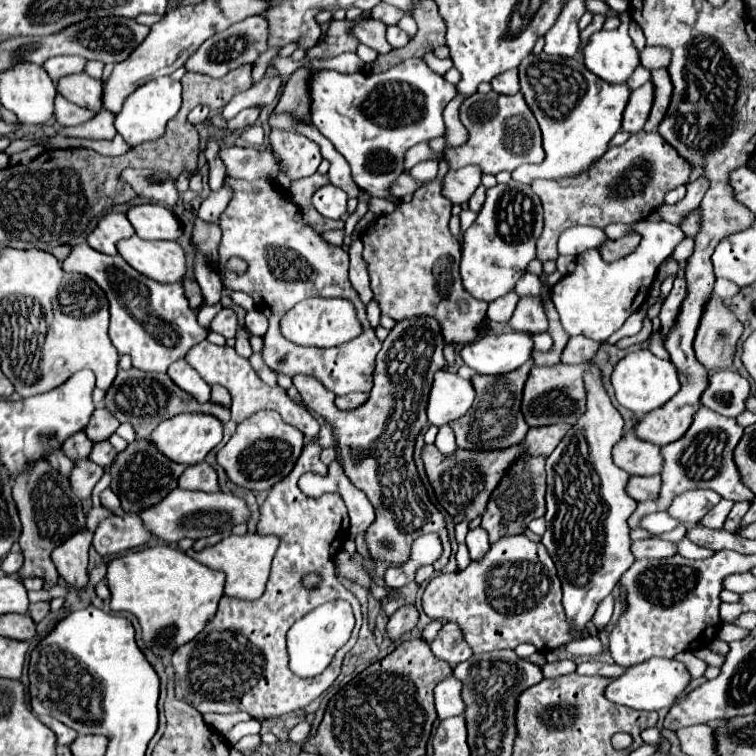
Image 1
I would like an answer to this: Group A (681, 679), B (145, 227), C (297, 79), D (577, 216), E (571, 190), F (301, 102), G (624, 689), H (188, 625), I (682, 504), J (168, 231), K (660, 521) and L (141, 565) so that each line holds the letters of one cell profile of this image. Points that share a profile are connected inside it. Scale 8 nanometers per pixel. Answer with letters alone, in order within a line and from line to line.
A G
B J
C F
D E
H L
I
K

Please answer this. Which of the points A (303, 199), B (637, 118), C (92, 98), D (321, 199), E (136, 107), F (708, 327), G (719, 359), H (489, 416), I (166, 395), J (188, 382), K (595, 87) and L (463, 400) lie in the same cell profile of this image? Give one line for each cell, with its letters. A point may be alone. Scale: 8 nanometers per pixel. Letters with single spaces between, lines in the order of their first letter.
A
B
C
D
E
F G
H
I
J
K
L

